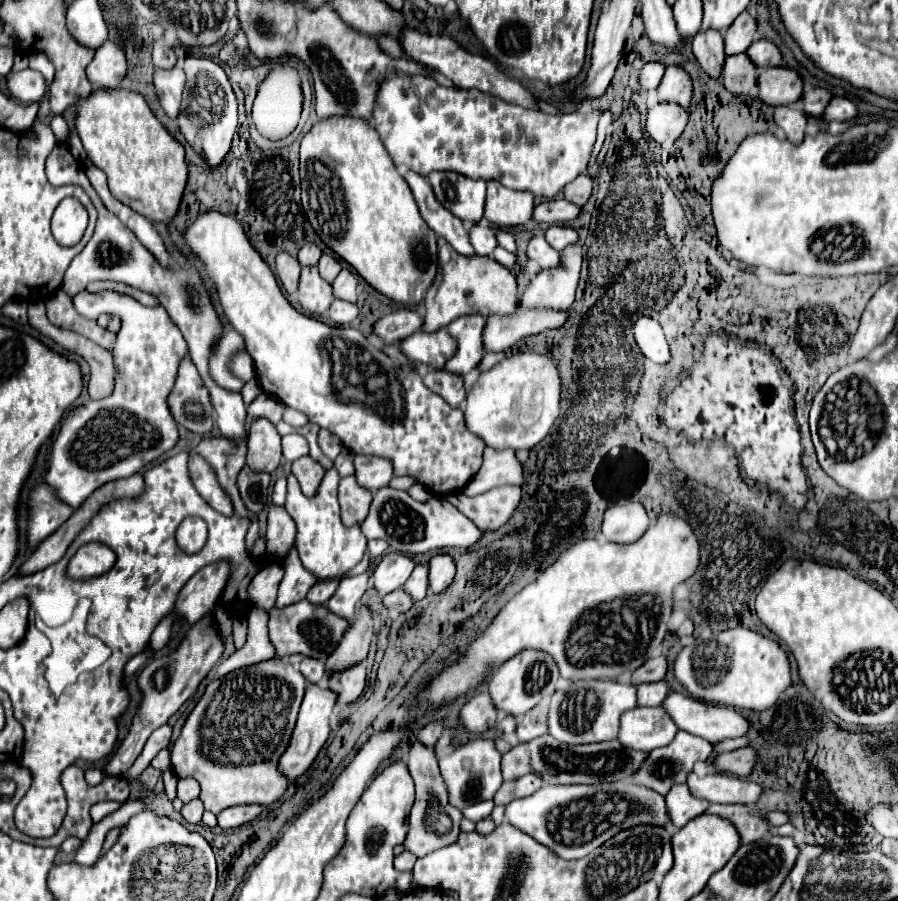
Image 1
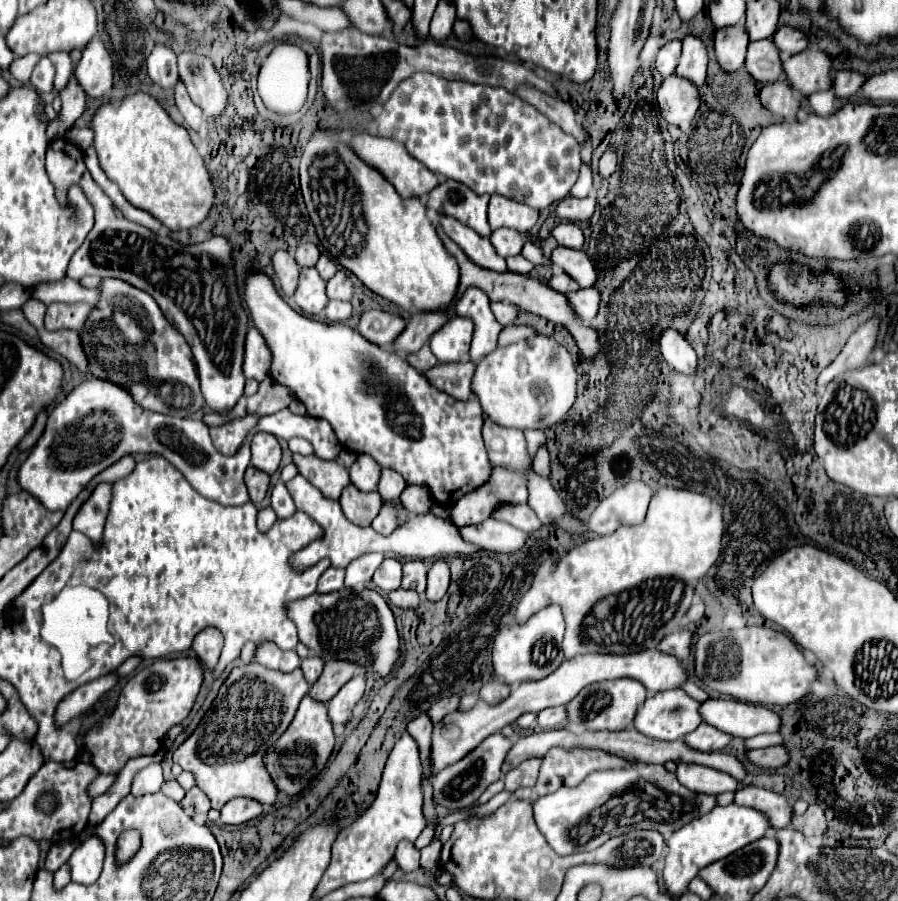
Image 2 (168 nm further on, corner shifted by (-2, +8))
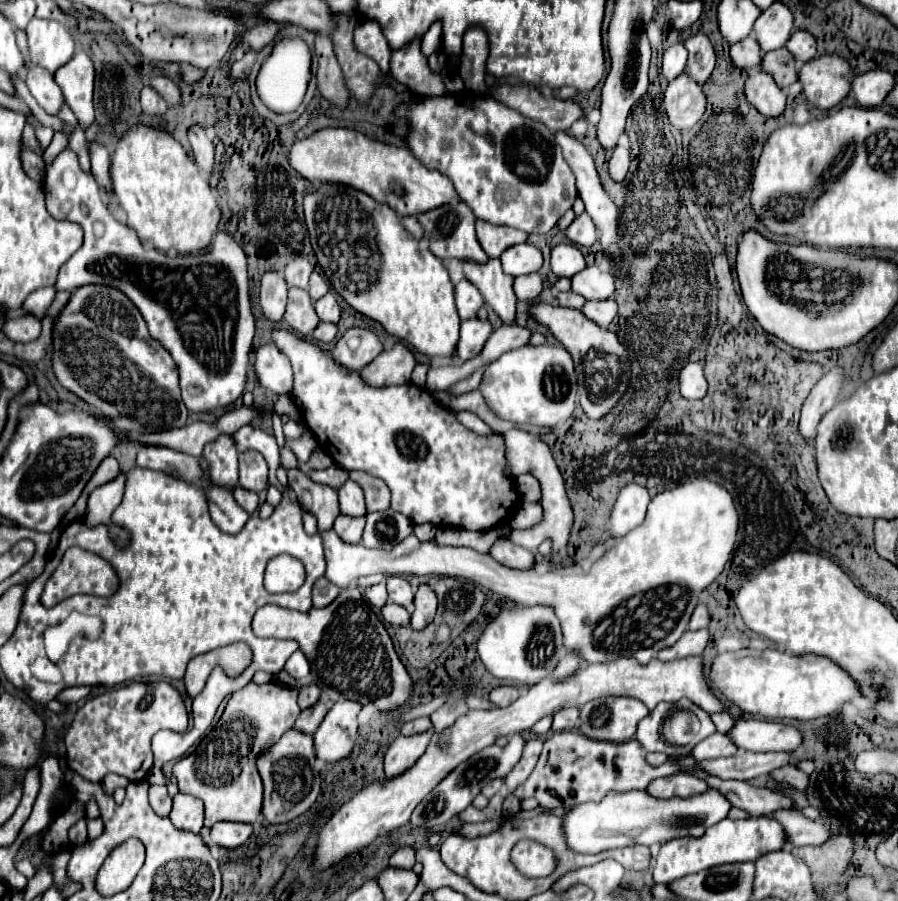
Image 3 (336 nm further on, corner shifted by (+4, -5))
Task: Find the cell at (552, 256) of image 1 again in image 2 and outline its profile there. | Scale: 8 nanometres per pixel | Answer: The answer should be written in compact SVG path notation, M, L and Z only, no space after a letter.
M557 246L551 254L551 262L555 268L567 272L573 280L577 280L581 288L591 288L597 280L597 270L583 250L571 250L571 248Z

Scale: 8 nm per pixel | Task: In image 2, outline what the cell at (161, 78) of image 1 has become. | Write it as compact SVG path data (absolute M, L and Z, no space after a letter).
M181 80L175 84L175 104L177 104L179 112L183 114L187 126L191 126L193 130L199 130L199 126L203 122L203 112L199 106L193 104L193 100L185 92L185 84L181 84Z

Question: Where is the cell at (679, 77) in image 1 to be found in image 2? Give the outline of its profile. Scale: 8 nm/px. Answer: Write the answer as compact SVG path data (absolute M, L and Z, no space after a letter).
M685 36L683 38L683 52L675 70L675 76L685 76L697 84L697 88L705 82L707 72L707 48L699 38Z

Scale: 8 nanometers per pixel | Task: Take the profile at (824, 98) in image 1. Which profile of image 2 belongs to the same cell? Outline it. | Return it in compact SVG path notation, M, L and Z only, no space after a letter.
M841 70L833 78L833 94L837 98L849 98L849 96L853 96L853 94L859 92L859 88L863 86L863 82L865 82L865 76L857 74L857 72Z

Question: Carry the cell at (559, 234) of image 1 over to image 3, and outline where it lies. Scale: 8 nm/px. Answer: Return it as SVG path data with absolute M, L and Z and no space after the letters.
M557 245L551 251L551 271L557 277L573 277L585 269L585 257L575 245Z

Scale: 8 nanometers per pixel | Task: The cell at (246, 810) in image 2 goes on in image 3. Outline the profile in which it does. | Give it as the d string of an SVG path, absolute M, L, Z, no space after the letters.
M215 823L211 827L211 841L225 849L241 847L253 833L253 827L247 823Z

